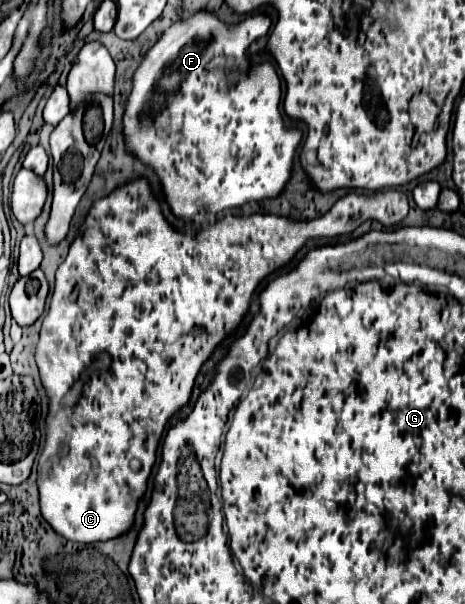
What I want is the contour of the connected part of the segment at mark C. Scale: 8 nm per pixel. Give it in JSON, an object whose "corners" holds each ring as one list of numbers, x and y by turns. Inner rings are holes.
{"corners":[[133,178,121,186,117,186,111,194,99,198,93,202,93,206,89,208,85,222,79,228,79,232,71,248,67,258,63,260,63,264,59,266,57,274,55,274,55,292,53,292,53,300,51,300,51,308,49,314,43,320,41,326,41,336,39,336,39,344,35,350,35,362,39,366,39,376,41,376,41,384,47,392,49,398,49,416,47,416,47,436,45,436,45,448,43,454,39,458,39,506,41,506,41,514,43,518,51,524,51,528,61,534,63,538,71,540,71,542,83,542,83,544,91,544,91,542,105,542,105,540,113,540,119,534,125,534,127,530,133,528,135,524,135,514,137,514,137,506,139,500,145,496,147,492,147,480,151,476,151,470,155,466,157,460,157,448,159,448,159,440,163,436,163,430,167,426,167,422,177,416,189,402,191,402,191,392,195,386,195,378,201,370,201,366,211,358,211,354,215,352,217,344,223,342,225,338,229,338,239,324,245,320,251,302,253,302,253,294,257,290,257,286,275,270,283,268,285,264,289,264,295,254,311,240,317,238,339,238,345,234,351,234,357,226,363,224,363,220,375,218,379,220,385,228,397,226,401,224,401,220,405,220,409,212,409,202,407,196,399,190,385,190,385,192,375,192,369,196,363,194,347,194,341,200,337,200,333,204,333,208,313,220,293,220,287,216,277,216,277,214,251,214,251,216,227,216,215,224,207,224,201,232,193,234,193,232,179,232,175,230,167,218,163,216,161,204,157,200,157,196,153,194,153,188,149,184,147,178]]}

